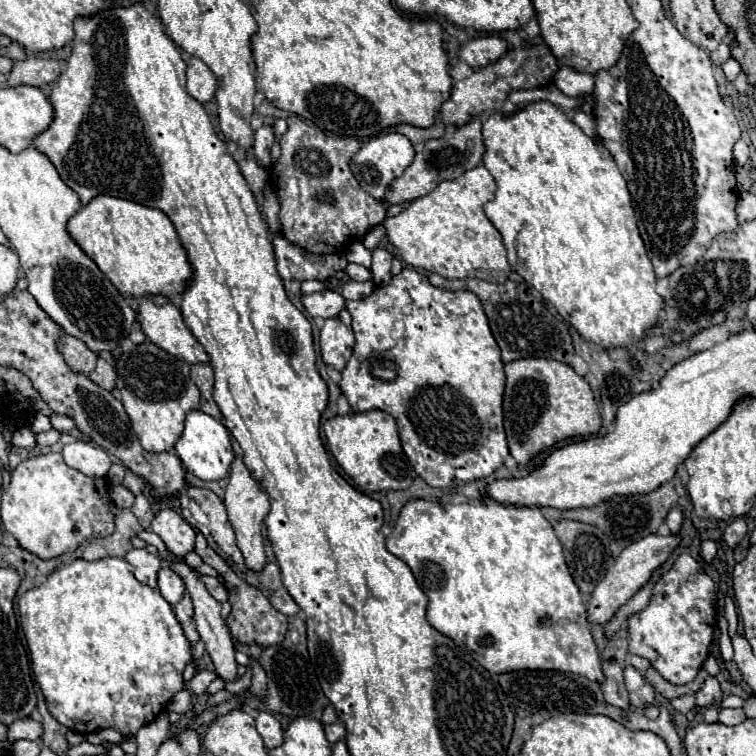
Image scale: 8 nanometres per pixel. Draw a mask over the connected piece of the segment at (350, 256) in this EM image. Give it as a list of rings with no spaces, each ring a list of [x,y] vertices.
[[[352,242],[350,252],[346,252],[346,260],[348,260],[348,262],[356,262],[356,264],[362,264],[362,266],[370,268],[370,262],[372,262],[372,250],[364,248],[364,244],[362,244],[362,242]]]

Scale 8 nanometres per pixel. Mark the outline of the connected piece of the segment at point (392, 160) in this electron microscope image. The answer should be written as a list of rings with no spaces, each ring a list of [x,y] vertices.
[[[388,132],[384,136],[378,136],[378,138],[370,140],[368,144],[364,144],[352,156],[350,170],[352,170],[354,178],[360,182],[360,186],[364,188],[364,192],[368,192],[372,198],[382,202],[388,186],[392,184],[392,180],[400,178],[404,174],[404,170],[412,164],[412,160],[414,160],[414,148],[412,148],[410,140],[406,136],[402,136],[402,134]]]

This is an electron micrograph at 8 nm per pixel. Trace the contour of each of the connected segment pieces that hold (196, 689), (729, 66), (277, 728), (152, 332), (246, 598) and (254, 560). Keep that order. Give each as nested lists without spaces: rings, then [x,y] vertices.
[[[208,670],[196,672],[196,676],[190,680],[190,690],[192,690],[194,694],[202,694],[202,692],[206,692],[208,684],[210,684],[214,678],[218,678],[216,672],[208,672]]]
[[[728,58],[728,60],[722,64],[722,70],[724,70],[728,82],[732,82],[732,80],[740,74],[740,62],[738,62],[736,58]]]
[[[260,712],[256,718],[256,730],[258,734],[264,738],[266,748],[276,748],[282,744],[284,740],[284,732],[280,722],[276,720],[276,716],[272,716],[270,712]]]
[[[150,296],[144,298],[140,304],[138,324],[142,326],[144,334],[162,350],[170,352],[172,356],[184,360],[186,364],[208,364],[210,356],[202,348],[202,344],[194,338],[194,334],[184,324],[182,312],[172,306],[156,306]]]
[[[198,532],[196,536],[196,548],[194,552],[204,560],[204,564],[212,566],[224,580],[224,586],[228,590],[228,602],[232,604],[232,612],[226,618],[226,626],[230,628],[232,640],[236,644],[264,644],[264,646],[272,646],[272,644],[280,644],[280,640],[284,640],[286,632],[288,632],[288,616],[284,616],[282,612],[278,612],[276,608],[272,608],[270,600],[258,590],[252,588],[246,580],[240,580],[240,576],[236,576],[236,572],[232,572],[232,568],[226,564],[224,558],[220,558],[206,542],[206,538]]]
[[[236,454],[236,460],[232,462],[230,468],[230,482],[226,488],[226,496],[224,496],[224,506],[228,510],[228,518],[230,524],[236,532],[236,544],[244,554],[246,566],[254,572],[264,568],[266,556],[264,556],[264,544],[262,544],[262,522],[270,512],[270,498],[266,494],[266,490],[260,486],[260,482],[256,478],[252,478],[250,470],[246,468],[246,464],[242,462],[242,454]]]

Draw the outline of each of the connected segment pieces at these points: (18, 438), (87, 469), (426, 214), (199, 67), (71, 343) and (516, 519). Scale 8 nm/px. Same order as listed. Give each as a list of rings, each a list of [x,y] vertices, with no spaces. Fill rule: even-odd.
[[[20,428],[12,434],[12,446],[20,446],[20,448],[32,448],[34,440],[32,440],[32,430],[30,428]]]
[[[82,440],[66,444],[62,456],[68,466],[84,472],[86,476],[106,476],[112,466],[110,456],[100,446]]]
[[[476,166],[456,180],[444,180],[430,194],[416,198],[398,216],[386,218],[386,236],[396,246],[402,260],[414,268],[422,268],[444,278],[470,276],[504,284],[510,276],[506,248],[500,232],[482,208],[492,200],[494,188],[496,182],[484,166]]]
[[[186,56],[188,70],[186,70],[186,90],[192,98],[206,104],[214,98],[214,92],[218,88],[218,80],[212,74],[212,70],[196,56]]]
[[[62,334],[60,340],[58,340],[58,350],[62,352],[62,356],[66,358],[68,366],[70,366],[74,372],[90,374],[90,372],[96,368],[98,354],[92,352],[82,340],[78,340],[78,338],[74,338],[74,336]]]
[[[412,498],[400,510],[386,548],[410,566],[428,596],[428,622],[458,646],[474,652],[488,672],[562,670],[604,682],[600,656],[586,622],[586,606],[568,572],[562,544],[540,508],[516,508],[500,502],[440,504]]]

